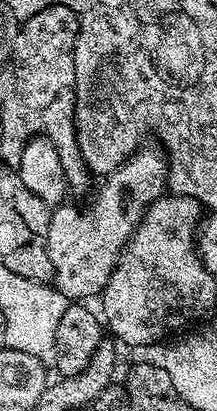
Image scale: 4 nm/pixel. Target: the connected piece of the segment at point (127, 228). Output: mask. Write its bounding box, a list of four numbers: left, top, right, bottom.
[48,146,170,301]

